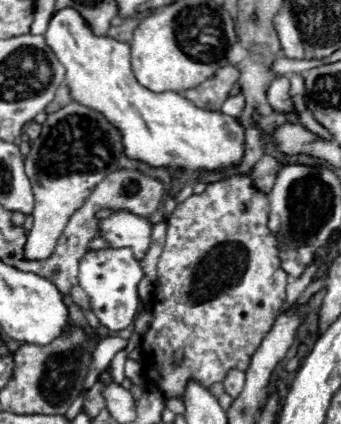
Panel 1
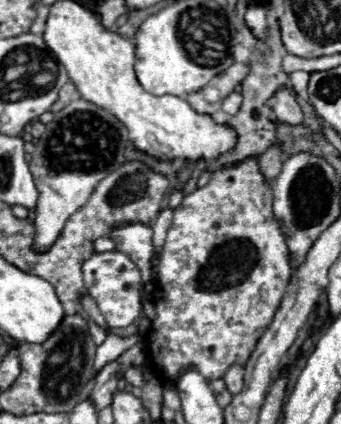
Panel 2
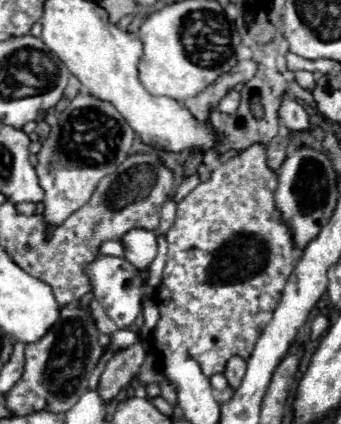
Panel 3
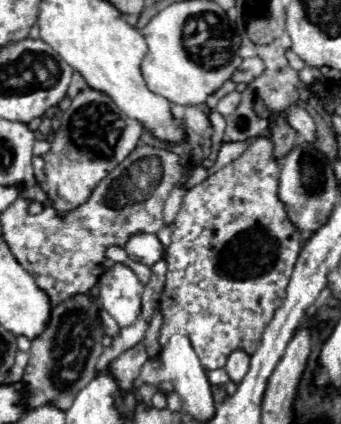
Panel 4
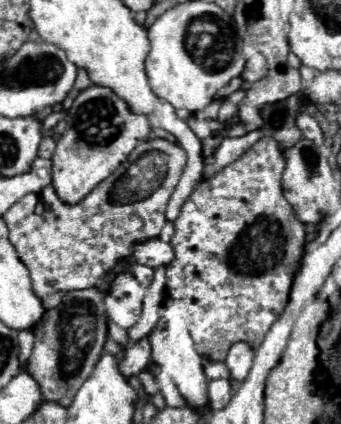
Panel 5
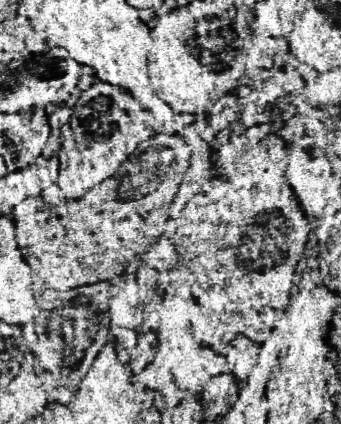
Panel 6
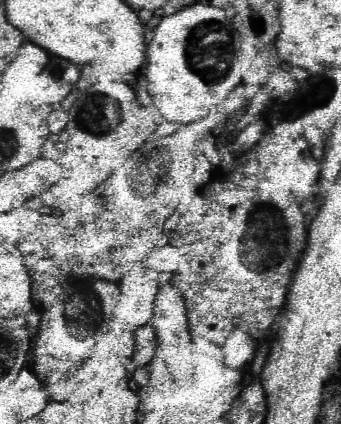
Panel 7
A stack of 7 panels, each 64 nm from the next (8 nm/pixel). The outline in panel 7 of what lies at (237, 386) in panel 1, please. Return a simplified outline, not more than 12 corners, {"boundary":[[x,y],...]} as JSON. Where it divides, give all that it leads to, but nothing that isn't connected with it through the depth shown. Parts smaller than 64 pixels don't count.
{"boundary":[[234,328],[224,344],[226,364],[254,360],[256,340]]}

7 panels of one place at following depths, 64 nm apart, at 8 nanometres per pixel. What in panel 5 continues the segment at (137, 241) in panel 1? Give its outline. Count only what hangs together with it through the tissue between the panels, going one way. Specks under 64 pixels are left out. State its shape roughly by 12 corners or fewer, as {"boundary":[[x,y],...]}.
{"boundary":[[154,238],[134,246],[132,260],[150,268],[168,266],[166,242]]}

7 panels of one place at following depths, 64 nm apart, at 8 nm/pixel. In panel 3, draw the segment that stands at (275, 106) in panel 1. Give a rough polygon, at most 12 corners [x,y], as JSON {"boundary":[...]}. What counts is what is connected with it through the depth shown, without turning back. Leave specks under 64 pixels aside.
{"boundary":[[284,98],[280,120],[292,132],[308,132],[310,118],[292,98]]}

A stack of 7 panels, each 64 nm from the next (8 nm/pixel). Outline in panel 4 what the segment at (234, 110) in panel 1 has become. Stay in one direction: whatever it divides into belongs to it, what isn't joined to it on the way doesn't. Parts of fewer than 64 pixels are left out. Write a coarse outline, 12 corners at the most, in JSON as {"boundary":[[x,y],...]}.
{"boundary":[[238,90],[226,94],[216,110],[230,116],[240,104]]}

